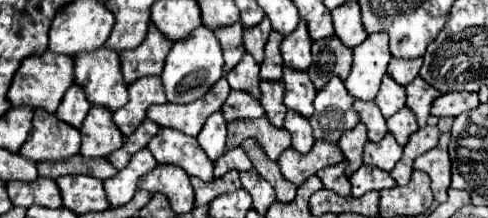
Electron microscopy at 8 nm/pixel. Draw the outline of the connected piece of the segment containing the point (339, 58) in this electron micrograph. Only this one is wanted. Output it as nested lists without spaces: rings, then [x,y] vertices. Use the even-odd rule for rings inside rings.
[[[337,37],[313,43],[311,51],[313,51],[313,63],[307,71],[317,91],[321,91],[331,77],[339,77],[343,81],[347,79],[351,71],[353,53],[343,43],[339,43]]]

